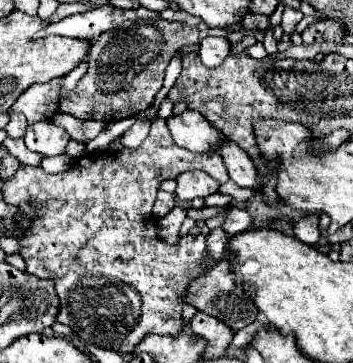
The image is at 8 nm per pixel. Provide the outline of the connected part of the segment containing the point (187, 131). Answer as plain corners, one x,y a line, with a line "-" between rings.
187,109
177,117
169,117
167,125
173,141
193,153
215,153
217,147
227,141
227,137
217,127
209,125
197,111

